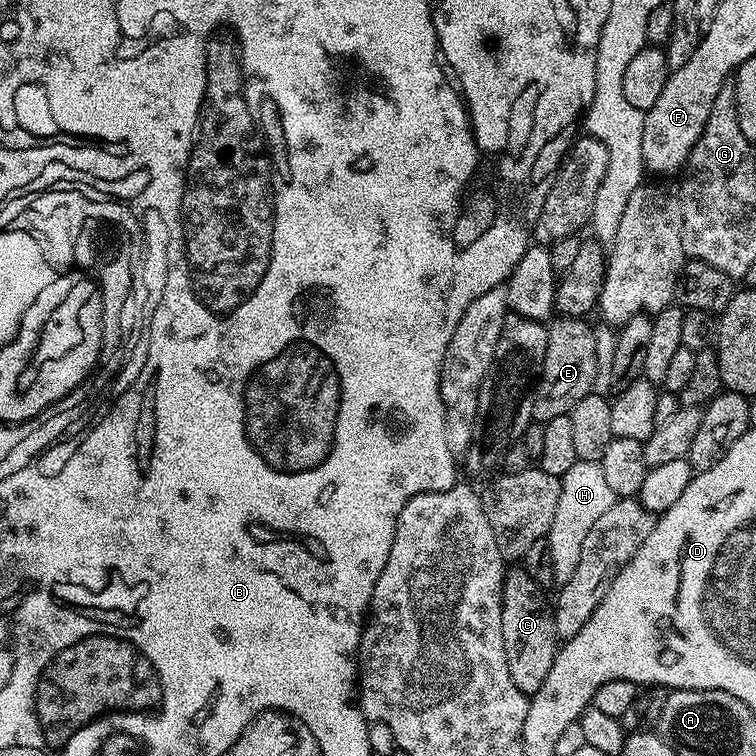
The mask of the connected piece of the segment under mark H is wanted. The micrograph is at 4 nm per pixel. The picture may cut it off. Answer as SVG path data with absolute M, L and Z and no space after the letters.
M577 460L566 474L560 477L560 493L558 494L558 510L554 510L554 522L550 522L550 530L547 534L547 542L550 546L550 560L554 562L554 581L557 585L570 582L570 577L574 575L574 570L578 566L578 557L582 555L582 546L586 543L586 534L590 534L590 529L610 506L614 506L617 496L614 490L610 490L610 485L606 483L606 478L602 475L602 466L595 460Z

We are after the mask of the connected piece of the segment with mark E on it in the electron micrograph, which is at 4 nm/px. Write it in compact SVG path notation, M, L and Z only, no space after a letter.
M556 318L547 325L548 341L546 358L536 382L532 397L532 419L536 422L547 422L559 416L569 415L582 398L586 398L594 386L598 370L596 353L596 328L588 325L584 318Z

